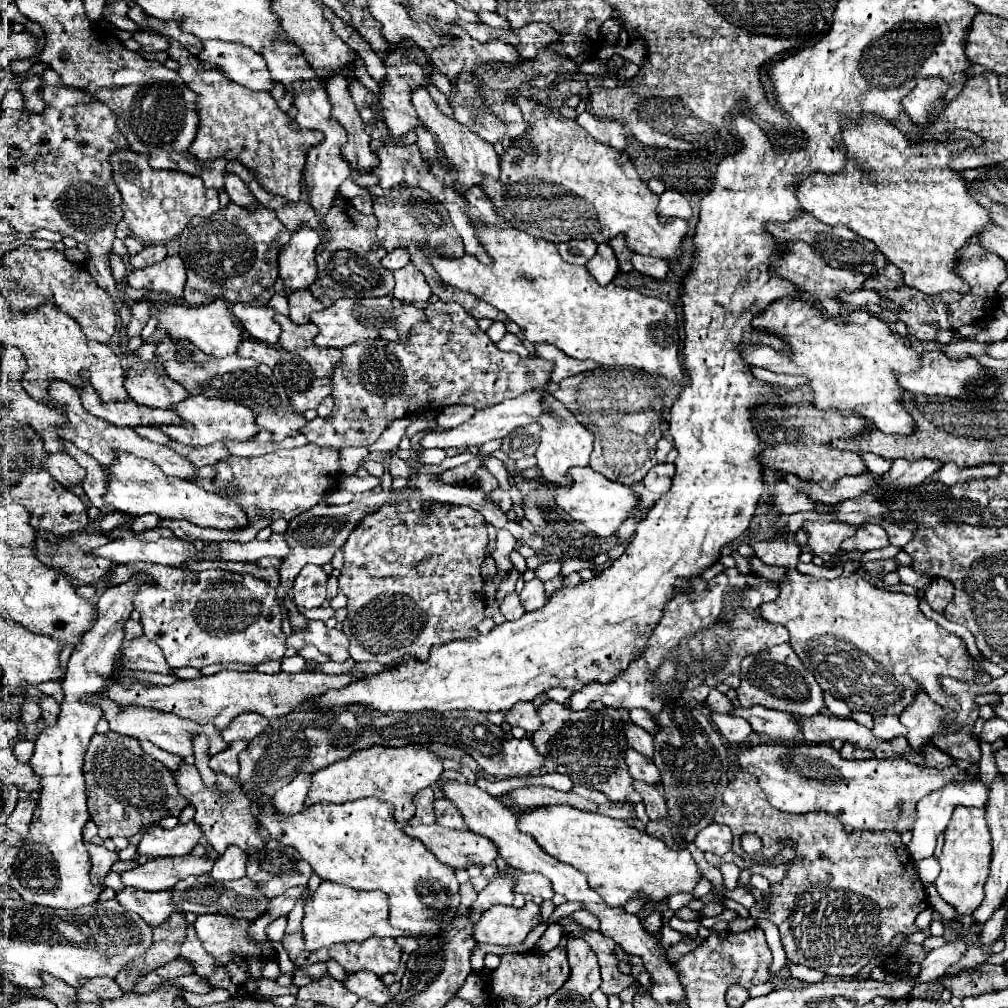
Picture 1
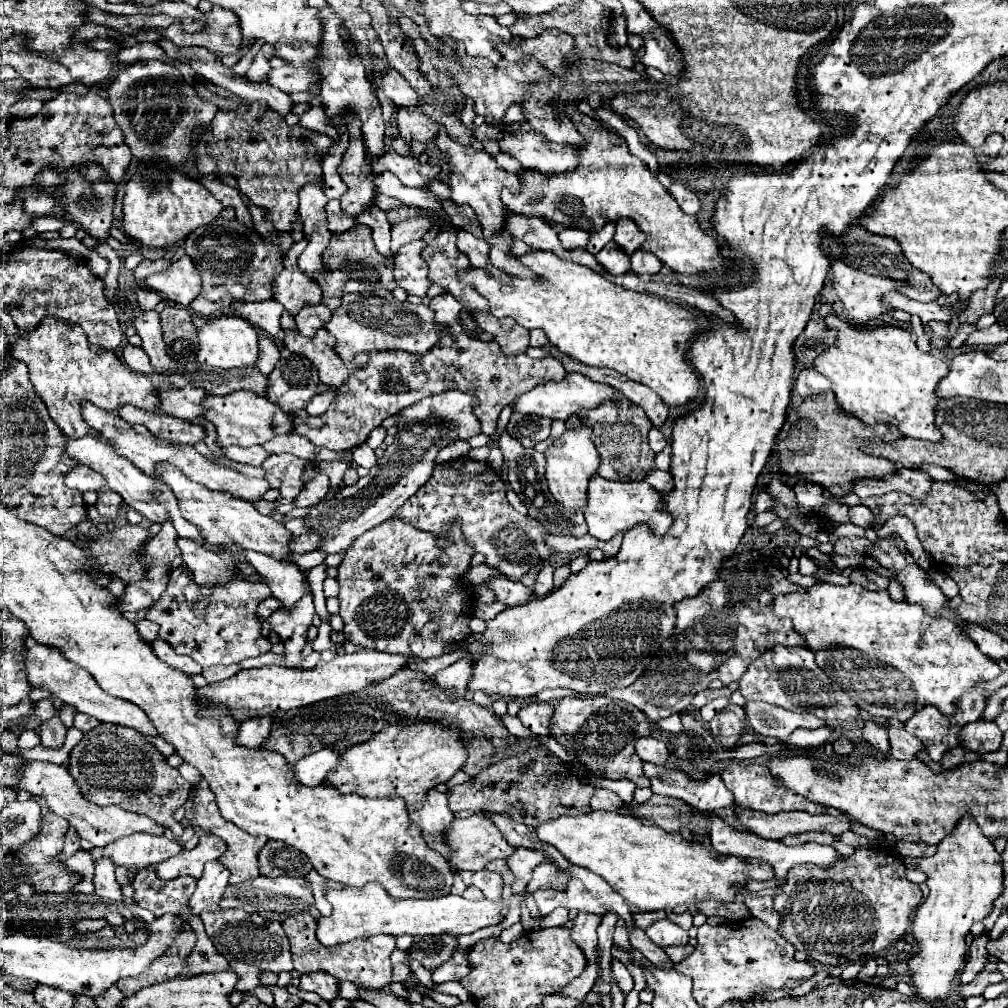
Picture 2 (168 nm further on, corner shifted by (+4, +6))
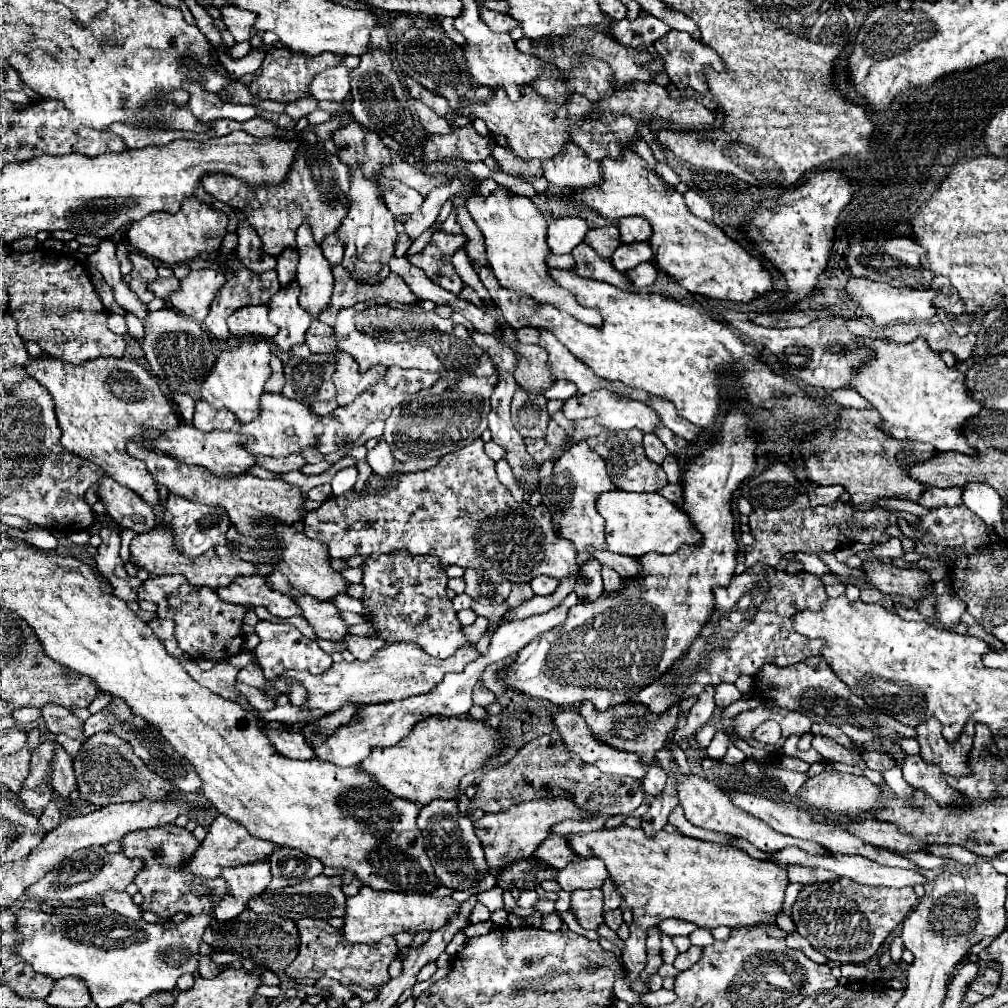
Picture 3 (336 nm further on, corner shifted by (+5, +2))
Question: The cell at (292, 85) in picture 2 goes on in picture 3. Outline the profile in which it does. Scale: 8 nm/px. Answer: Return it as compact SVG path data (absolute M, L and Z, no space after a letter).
M337 66L327 68L325 72L317 74L311 82L311 96L317 100L331 100L339 102L345 100L351 88L351 68Z

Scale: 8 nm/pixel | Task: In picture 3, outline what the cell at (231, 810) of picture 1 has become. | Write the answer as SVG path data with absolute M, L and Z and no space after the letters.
M269 862L249 864L243 868L227 868L227 872L223 872L221 876L231 886L231 892L215 908L215 918L221 924L237 918L243 910L247 910L249 900L261 896L271 882Z

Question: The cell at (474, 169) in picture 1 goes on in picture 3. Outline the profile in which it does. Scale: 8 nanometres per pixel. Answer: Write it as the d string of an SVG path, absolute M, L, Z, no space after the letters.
M499 188L491 196L475 196L467 200L467 210L479 230L485 236L485 246L487 246L487 260L493 268L495 278L499 284L519 296L533 298L539 304L551 304L557 310L563 310L577 318L579 322L585 322L589 326L601 328L603 320L597 308L583 308L577 304L575 296L561 288L551 276L549 276L549 266L545 258L549 256L549 246L547 246L547 220L545 216L535 208L535 204L517 194L509 194L505 188Z

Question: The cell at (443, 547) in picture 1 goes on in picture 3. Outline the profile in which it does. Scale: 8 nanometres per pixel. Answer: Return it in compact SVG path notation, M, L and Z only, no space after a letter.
M405 552L371 556L363 564L363 586L365 586L365 596L361 600L369 610L367 620L379 630L379 638L389 642L403 642L403 640L415 642L433 658L453 656L455 648L461 648L465 644L461 622L457 620L457 612L453 610L451 600L447 598L447 574L439 564L439 560L435 562L429 562L427 558L413 560Z

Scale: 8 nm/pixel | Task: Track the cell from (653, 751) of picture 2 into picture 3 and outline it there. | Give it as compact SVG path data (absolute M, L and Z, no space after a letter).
M651 768L651 772L643 780L643 792L649 796L659 796L665 790L667 784L667 774L661 768Z

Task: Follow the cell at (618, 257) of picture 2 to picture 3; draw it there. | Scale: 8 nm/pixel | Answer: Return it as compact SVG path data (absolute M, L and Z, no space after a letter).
M637 242L637 244L621 244L615 250L615 256L611 256L611 264L615 270L625 272L641 262L653 260L653 250L649 242Z

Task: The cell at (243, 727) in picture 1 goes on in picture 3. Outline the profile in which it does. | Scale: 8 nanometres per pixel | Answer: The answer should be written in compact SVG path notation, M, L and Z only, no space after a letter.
M265 730L271 742L275 744L275 750L281 752L287 758L295 760L311 760L315 758L315 750L307 744L305 736L301 732L291 732L291 730Z

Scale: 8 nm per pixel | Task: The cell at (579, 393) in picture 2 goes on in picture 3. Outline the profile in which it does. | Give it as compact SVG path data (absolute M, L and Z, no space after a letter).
M593 390L589 394L583 394L583 396L573 396L565 402L563 406L563 414L569 418L569 420L583 420L583 418L595 418L599 422L599 426L603 426L607 432L617 432L617 430L639 430L643 434L655 434L655 430L663 424L661 418L657 416L655 410L651 410L647 404L643 402L635 402L635 400L629 400L629 398L623 398L615 392L609 392L609 390Z

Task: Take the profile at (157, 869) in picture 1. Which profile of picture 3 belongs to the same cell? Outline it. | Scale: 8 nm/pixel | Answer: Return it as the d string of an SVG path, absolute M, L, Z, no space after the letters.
M217 816L209 828L209 834L207 838L201 842L201 848L197 848L195 856L191 856L191 862L187 860L187 868L191 874L197 874L197 876L203 876L203 878L217 878L221 874L223 868L229 868L229 866L241 866L241 864L251 864L251 862L261 862L261 860L267 860L273 850L279 848L267 840L259 840L259 838L253 838L245 826L241 826L239 822L235 820L229 820L227 816Z

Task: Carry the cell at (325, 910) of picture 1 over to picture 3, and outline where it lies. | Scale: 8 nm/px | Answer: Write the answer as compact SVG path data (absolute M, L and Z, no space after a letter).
M363 886L357 896L347 898L347 912L345 912L345 926L343 938L347 942L379 942L385 936L395 936L399 932L433 932L439 930L453 912L457 912L459 902L447 898L433 898L425 894L411 894L411 892L387 892L387 890L373 890L371 886Z

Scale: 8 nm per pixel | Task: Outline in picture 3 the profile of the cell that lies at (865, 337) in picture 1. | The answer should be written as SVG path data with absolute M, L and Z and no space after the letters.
M925 338L909 344L873 342L875 360L863 362L851 378L851 386L867 398L883 416L883 432L897 440L929 442L941 452L961 452L975 456L975 448L967 444L963 426L983 410L965 386L965 376L957 368L943 364L941 356L927 346Z

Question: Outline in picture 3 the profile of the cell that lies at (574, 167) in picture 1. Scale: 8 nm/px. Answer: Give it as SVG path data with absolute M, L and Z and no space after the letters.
M627 148L627 156L623 156L619 164L615 164L615 160L603 160L603 164L603 184L583 192L577 190L571 196L571 202L585 204L613 221L623 216L647 218L655 234L651 236L651 248L657 266L685 290L715 300L745 304L773 290L773 278L763 268L761 260L751 256L739 242L729 238L713 222L693 216L685 206L683 194L679 194L673 186L667 186L665 180L661 180L639 154Z

